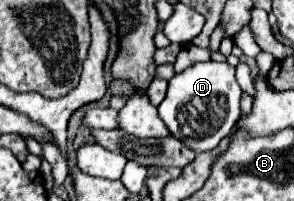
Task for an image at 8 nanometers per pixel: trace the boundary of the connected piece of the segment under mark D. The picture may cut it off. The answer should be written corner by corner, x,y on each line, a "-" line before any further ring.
197,62
169,80
165,100
159,104
159,116
169,128
171,136
181,140
195,152
213,150
225,138
241,116
239,98
241,88
235,80
235,68
227,62

